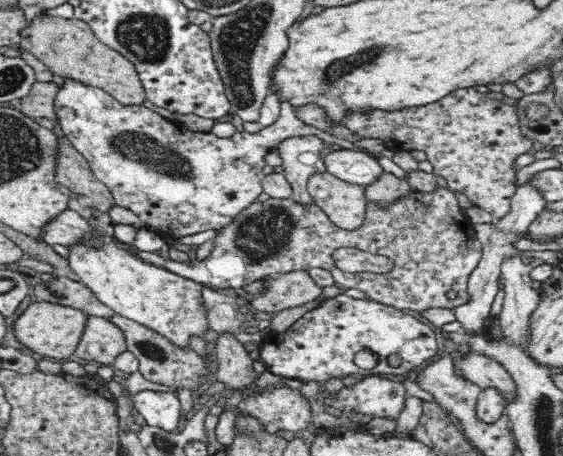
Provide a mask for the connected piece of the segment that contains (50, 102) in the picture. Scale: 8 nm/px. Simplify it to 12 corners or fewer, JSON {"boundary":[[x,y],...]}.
{"boundary":[[35,81],[22,112],[54,121],[54,81]]}

